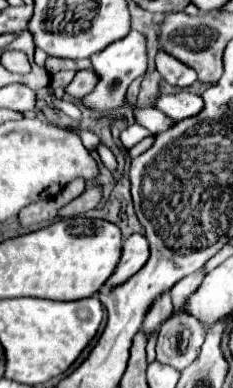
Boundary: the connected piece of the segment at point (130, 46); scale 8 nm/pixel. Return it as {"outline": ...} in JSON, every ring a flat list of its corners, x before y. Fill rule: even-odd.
{"outline":[[131,30,125,38,109,44,105,50,91,56,91,62,93,62,93,70,101,78,101,82,95,86,95,90,91,94,87,94,83,104,91,110,97,110,97,112,109,112,115,106,123,104,123,98,127,94,127,86,135,78,139,78,147,72,147,42,145,42,145,36,137,30]]}

